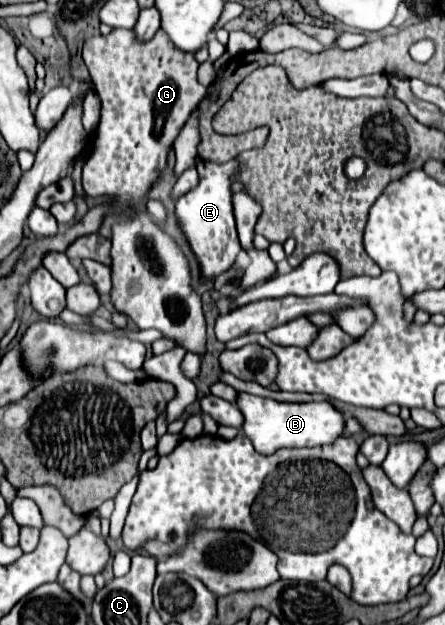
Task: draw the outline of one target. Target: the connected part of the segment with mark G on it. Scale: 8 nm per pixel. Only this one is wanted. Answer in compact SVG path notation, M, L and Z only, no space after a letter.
M116 28L108 36L94 36L84 42L84 62L90 70L96 94L100 92L102 118L96 130L96 146L92 136L90 154L82 168L82 188L92 198L104 198L110 206L122 210L124 220L112 226L112 304L118 312L136 322L140 330L156 328L188 352L204 354L206 322L202 314L202 298L192 288L192 274L186 254L178 242L168 236L146 212L148 192L156 186L160 172L166 170L168 152L178 134L188 122L190 114L198 108L200 100L208 96L208 88L198 82L198 62L194 54L178 50L164 30L158 30L152 40L136 40L134 30Z

